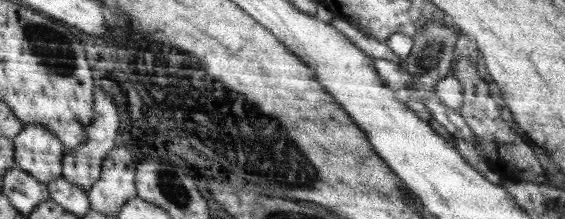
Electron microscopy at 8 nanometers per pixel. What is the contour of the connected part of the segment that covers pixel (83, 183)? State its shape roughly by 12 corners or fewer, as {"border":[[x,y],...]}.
{"border":[[94,89],[86,139],[63,155],[64,179],[88,193],[119,142],[114,99]]}

